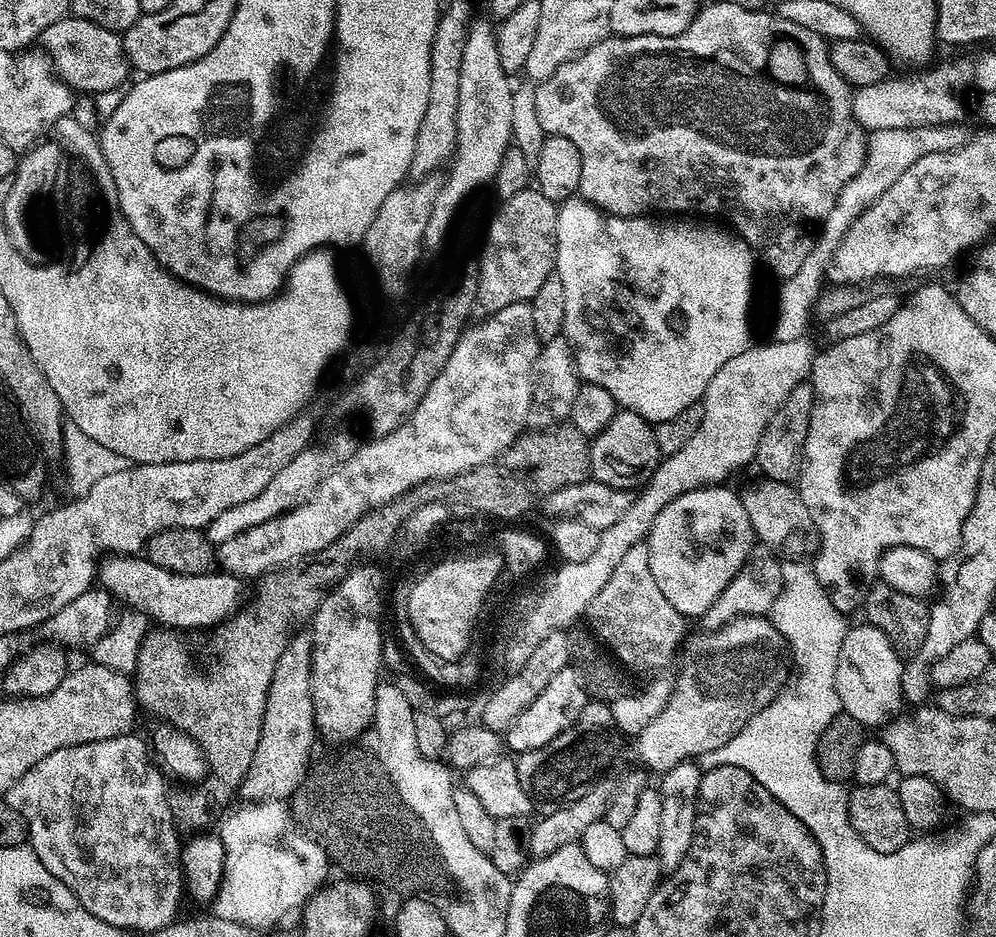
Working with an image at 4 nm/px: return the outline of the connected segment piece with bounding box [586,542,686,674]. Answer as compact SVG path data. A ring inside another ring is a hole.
M641 542L626 551L623 555L622 560L615 567L614 572L610 575L609 581L606 582L602 590L595 595L594 600L590 602L588 611L586 613L586 621L588 620L587 627L591 629L594 636L600 643L620 662L620 664L627 666L633 673L636 672L656 672L652 674L660 674L664 667L677 659L678 653L681 651L682 643L686 638L686 631L684 632L684 624L686 624L686 617L683 616L678 610L674 610L674 606L670 606L670 602L666 602L665 596L662 594L662 590L658 590L658 582L654 582L654 574L650 574L650 558L648 557L648 545L647 543Z

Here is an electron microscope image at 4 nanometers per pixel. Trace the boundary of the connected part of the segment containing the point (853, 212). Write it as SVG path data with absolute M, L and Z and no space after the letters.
M936 125L934 127L899 128L898 130L878 130L869 133L868 148L862 169L843 186L835 199L834 206L820 224L818 237L813 243L809 261L827 264L841 245L842 238L858 217L886 192L918 159L930 153L956 151L968 138L963 125Z

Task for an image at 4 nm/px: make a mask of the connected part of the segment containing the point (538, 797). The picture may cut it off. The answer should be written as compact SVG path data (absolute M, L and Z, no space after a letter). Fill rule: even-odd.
M589 702L574 726L558 738L538 750L521 752L515 757L518 778L537 805L545 804L548 810L563 808L601 787L600 779L624 760L624 740L625 733L612 722L609 705Z

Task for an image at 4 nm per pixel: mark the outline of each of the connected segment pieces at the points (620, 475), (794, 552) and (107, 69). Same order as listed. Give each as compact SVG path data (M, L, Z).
M617 411L609 425L590 440L591 479L602 482L606 486L625 490L639 489L654 474L661 459L662 455L655 442L653 425L633 412Z
M760 478L756 485L752 484L742 492L742 499L752 535L763 547L784 558L815 557L820 547L820 535L816 532L814 518L810 518L810 510L806 510L799 491L792 484Z
M67 14L61 17L47 26L38 40L40 44L44 43L43 51L56 69L56 75L77 93L112 92L130 73L121 33L83 20L81 16Z

